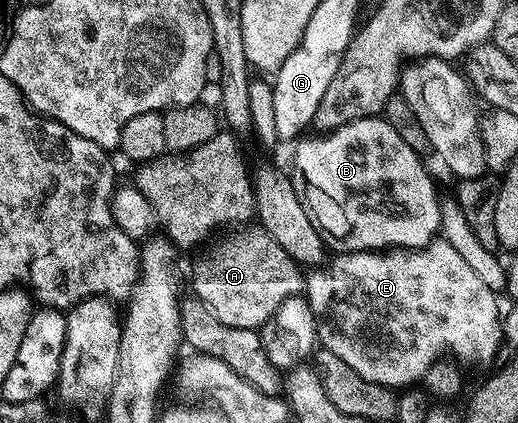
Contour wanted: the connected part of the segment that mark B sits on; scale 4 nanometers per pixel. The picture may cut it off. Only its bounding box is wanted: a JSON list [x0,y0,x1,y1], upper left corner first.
[295,116,440,251]

